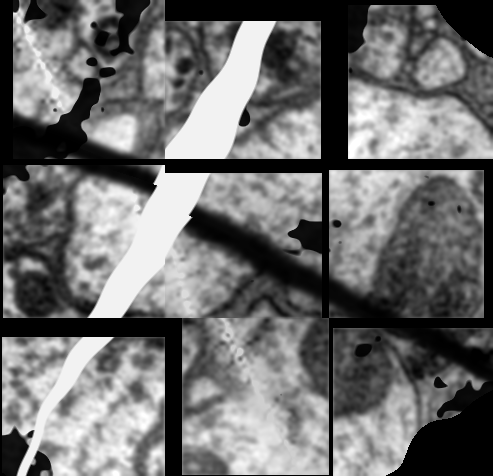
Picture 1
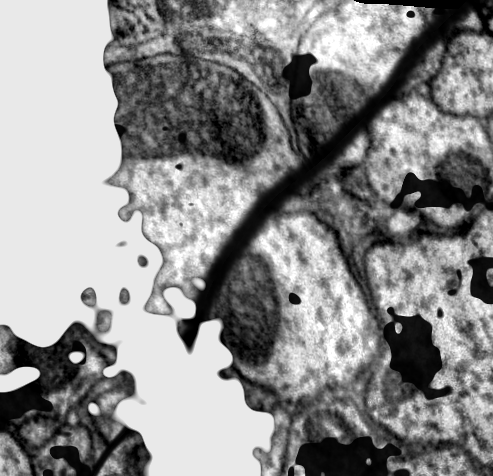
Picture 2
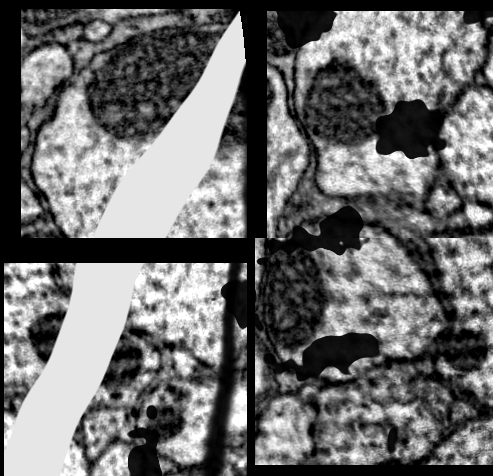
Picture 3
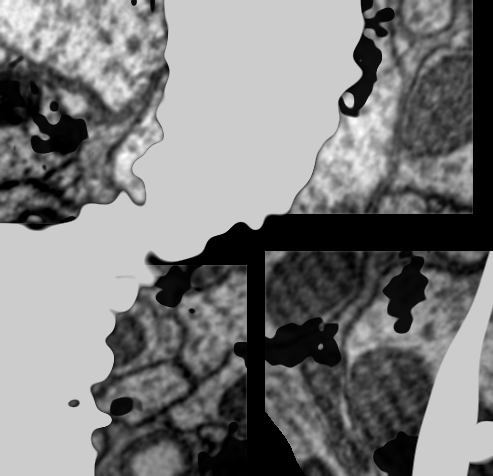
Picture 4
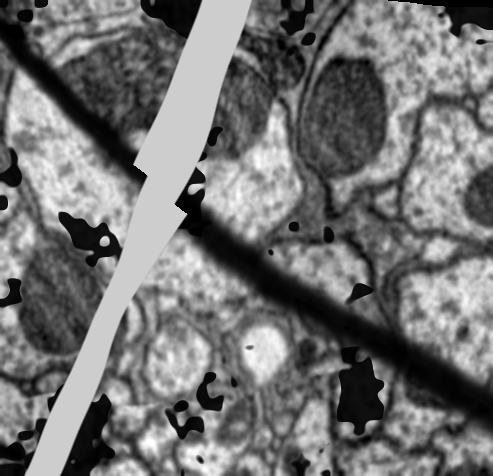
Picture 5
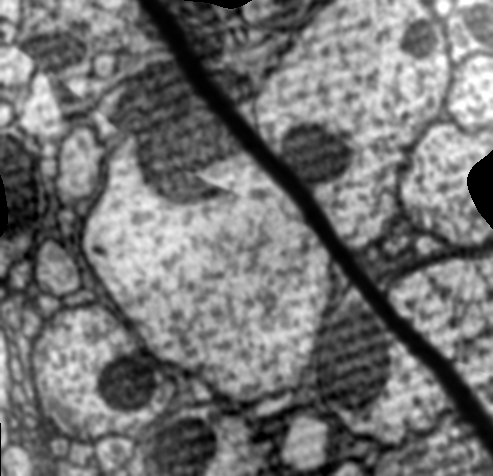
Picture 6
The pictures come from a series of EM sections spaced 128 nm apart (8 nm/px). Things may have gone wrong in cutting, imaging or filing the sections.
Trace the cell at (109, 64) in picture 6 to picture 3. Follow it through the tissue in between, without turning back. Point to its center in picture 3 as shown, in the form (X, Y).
(97, 30)

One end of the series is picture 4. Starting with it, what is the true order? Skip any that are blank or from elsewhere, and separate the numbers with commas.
4, 5, 2, 1, 3, 6

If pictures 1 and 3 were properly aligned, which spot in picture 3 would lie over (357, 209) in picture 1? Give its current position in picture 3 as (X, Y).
(207, 187)

